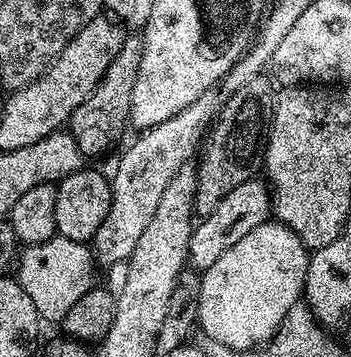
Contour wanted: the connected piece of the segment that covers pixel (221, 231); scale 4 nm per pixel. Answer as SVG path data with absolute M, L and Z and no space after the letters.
M258 178L246 180L229 194L225 194L225 197L221 198L214 207L213 213L200 219L192 227L187 247L188 261L192 267L202 272L209 266L213 266L225 251L270 219L272 211L270 187L262 179L260 180Z

